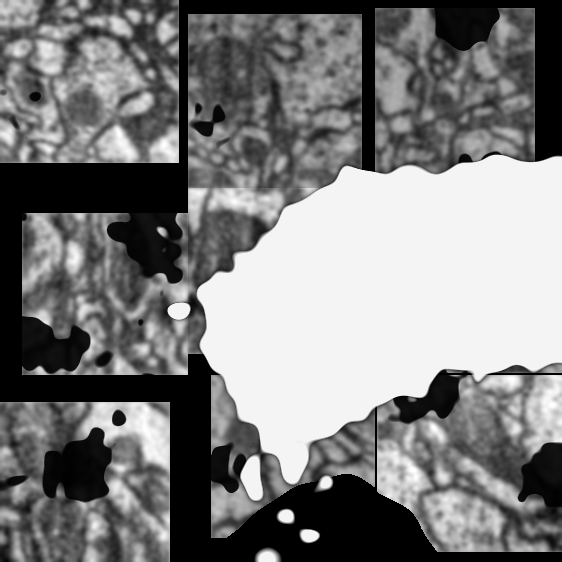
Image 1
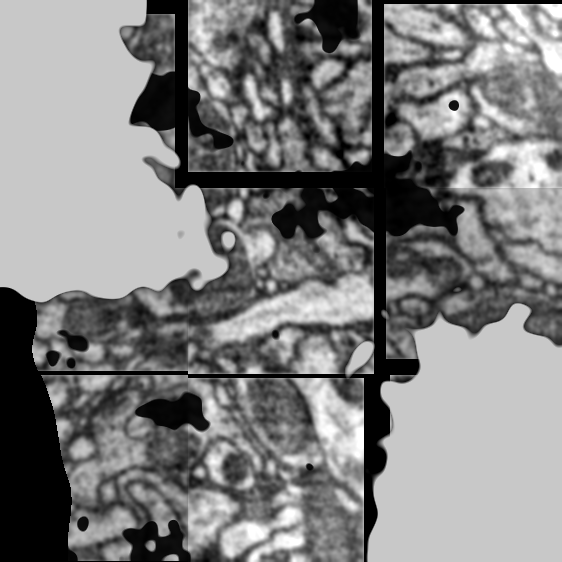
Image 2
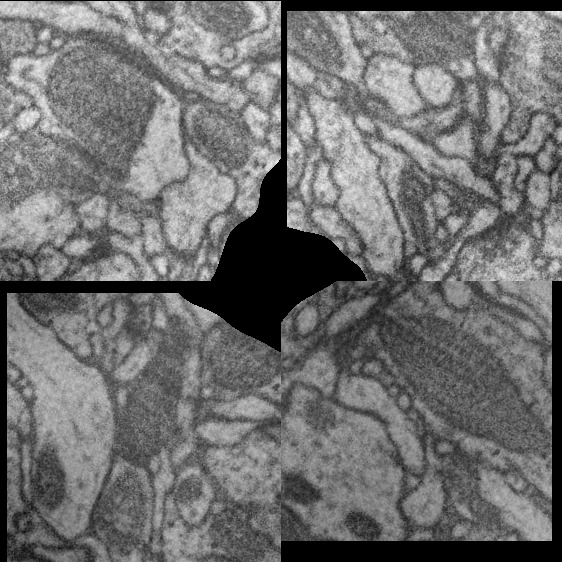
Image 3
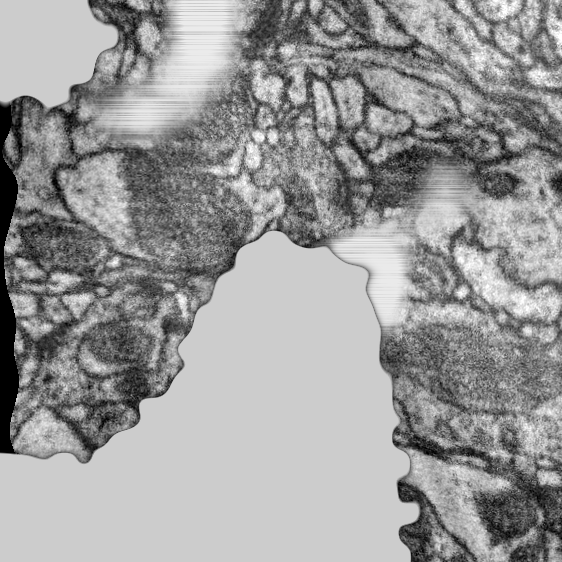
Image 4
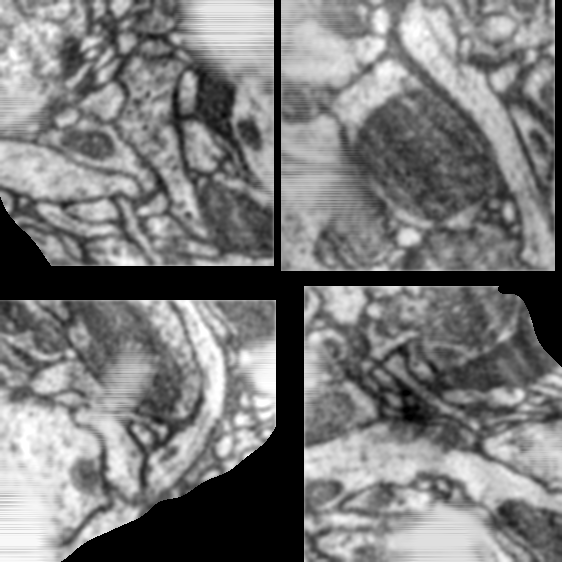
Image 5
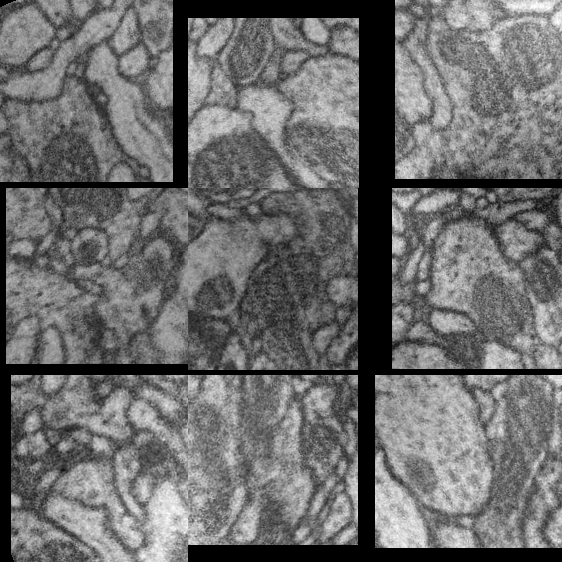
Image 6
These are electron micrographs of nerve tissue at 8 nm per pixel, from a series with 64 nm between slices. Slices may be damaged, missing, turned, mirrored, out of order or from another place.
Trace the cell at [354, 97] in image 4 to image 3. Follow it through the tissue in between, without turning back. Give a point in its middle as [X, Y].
[460, 140]

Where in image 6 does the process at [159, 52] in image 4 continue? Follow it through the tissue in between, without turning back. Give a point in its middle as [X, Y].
[346, 43]

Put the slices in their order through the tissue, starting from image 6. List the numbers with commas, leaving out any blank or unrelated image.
6, 1, 5, 2, 3, 4

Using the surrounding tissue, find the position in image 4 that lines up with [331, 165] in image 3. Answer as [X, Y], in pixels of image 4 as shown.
[448, 9]

